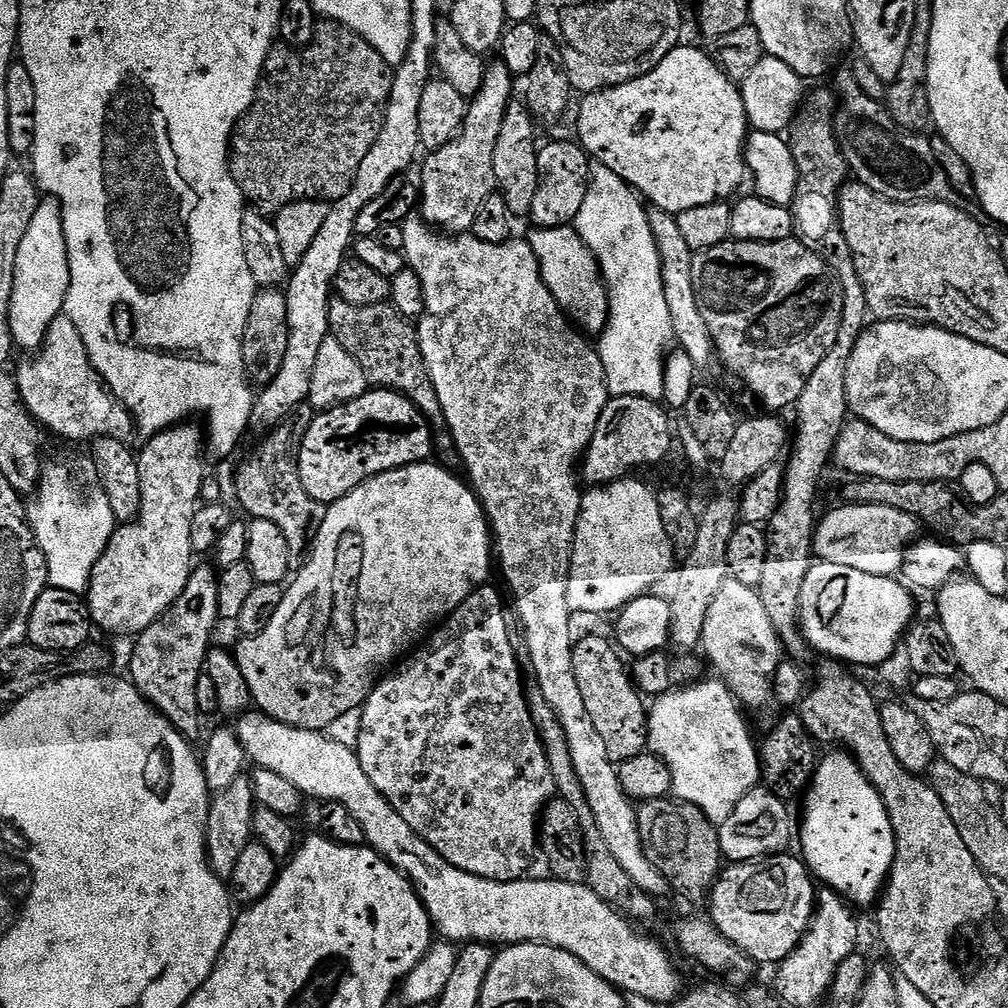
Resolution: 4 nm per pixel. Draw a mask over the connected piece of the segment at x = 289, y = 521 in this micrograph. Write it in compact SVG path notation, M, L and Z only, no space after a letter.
M301 404L289 419L283 420L265 435L268 437L261 442L260 449L236 472L236 496L241 506L249 512L252 520L274 522L274 526L286 534L286 542L296 562L308 559L312 544L316 541L315 532L322 526L326 511L325 505L316 503L310 494L306 494L306 486L302 486L300 477L302 442L316 415L317 409L311 404Z

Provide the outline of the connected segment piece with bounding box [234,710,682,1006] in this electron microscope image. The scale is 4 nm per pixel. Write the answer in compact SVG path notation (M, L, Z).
M249 710L243 713L239 720L234 729L241 746L245 748L247 759L256 768L274 770L274 774L286 778L286 782L290 782L305 797L313 796L314 799L320 800L319 802L338 803L346 807L362 826L364 839L371 848L411 880L424 902L424 908L432 919L435 931L445 941L475 942L493 946L549 944L574 954L583 964L590 966L595 976L601 976L625 993L651 1000L653 1005L671 1005L681 995L680 972L676 969L671 954L654 937L639 932L644 930L637 927L624 913L617 911L598 894L594 894L594 890L589 888L587 883L571 884L555 878L521 878L510 882L498 882L475 876L466 870L458 870L458 866L446 862L446 858L442 858L442 854L438 854L434 846L430 846L418 833L410 830L410 825L403 820L402 814L398 814L398 810L394 810L394 806L386 802L386 798L377 790L374 782L366 778L366 770L362 770L362 762L356 757L355 747L338 742L335 735L327 731L315 732L295 728L278 722L259 710Z

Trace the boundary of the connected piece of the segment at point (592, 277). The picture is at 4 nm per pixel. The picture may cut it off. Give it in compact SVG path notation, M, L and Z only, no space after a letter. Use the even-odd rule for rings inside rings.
M575 227L537 228L531 229L532 236L527 237L528 245L540 262L540 269L550 294L558 302L558 306L573 324L585 333L599 334L608 327L608 314L612 306L608 301L608 286L600 275L600 264L596 255L588 248Z

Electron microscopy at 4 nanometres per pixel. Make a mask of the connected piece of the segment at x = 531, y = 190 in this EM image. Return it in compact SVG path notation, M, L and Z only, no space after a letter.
M513 98L508 103L506 118L502 122L502 134L498 134L498 146L494 146L494 178L499 195L504 197L506 206L511 210L513 217L527 217L534 206L534 194L538 190L538 154L540 148L536 144L536 127L538 121L528 109L523 99Z

